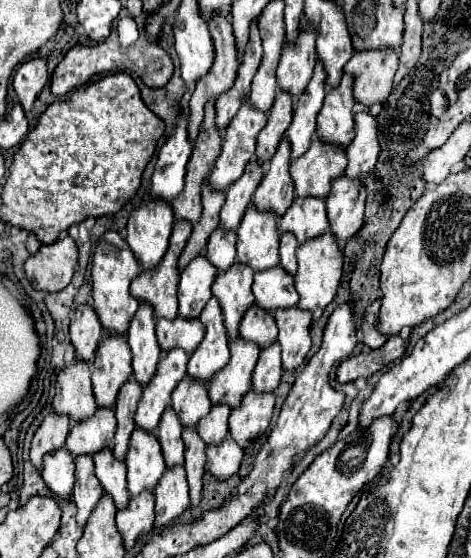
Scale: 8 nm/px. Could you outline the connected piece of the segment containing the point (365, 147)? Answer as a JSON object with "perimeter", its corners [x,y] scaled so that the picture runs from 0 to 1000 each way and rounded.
{"perimeter":[[[762,201],[754,208],[754,247],[741,262],[737,283],[737,319],[771,323],[779,312],[792,308],[800,280],[805,280],[805,251],[800,251],[800,215],[788,201]]]}

